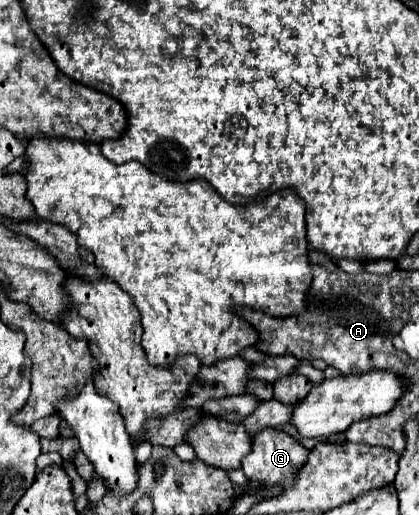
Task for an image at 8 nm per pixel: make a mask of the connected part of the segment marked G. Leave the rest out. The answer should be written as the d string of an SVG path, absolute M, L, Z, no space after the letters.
M263 428L263 432L257 432L251 436L253 438L253 450L249 456L243 458L243 472L249 480L257 480L263 486L281 486L291 488L299 476L299 470L305 466L307 456L309 456L309 448L305 448L299 440L295 440L293 436L289 436L283 430L275 430L275 428Z

